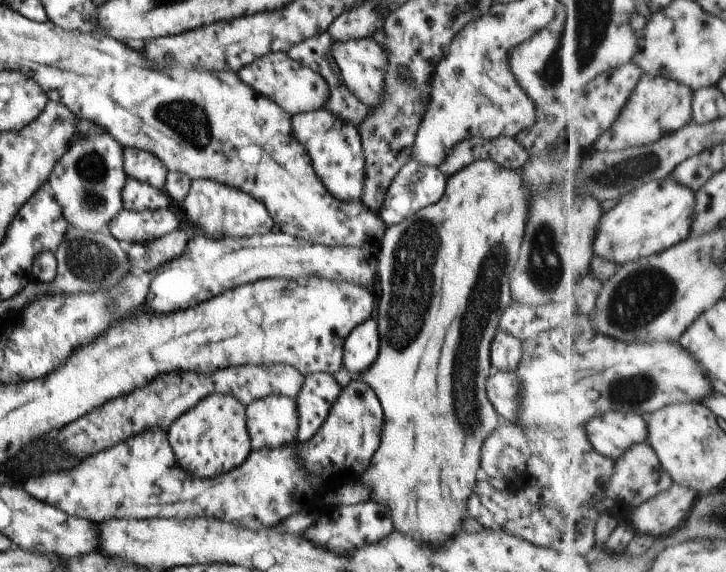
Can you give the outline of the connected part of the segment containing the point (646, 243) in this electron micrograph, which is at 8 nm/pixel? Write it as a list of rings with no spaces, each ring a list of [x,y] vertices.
[[[668,177],[649,182],[623,196],[612,210],[604,214],[594,244],[595,256],[614,261],[621,266],[678,246],[693,234],[697,202],[697,192],[678,182],[678,179]]]

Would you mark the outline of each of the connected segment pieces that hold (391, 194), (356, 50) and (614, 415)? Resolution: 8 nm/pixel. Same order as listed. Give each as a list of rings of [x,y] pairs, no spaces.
[[[410,159],[410,162],[407,162],[396,173],[378,214],[387,227],[398,224],[404,220],[404,217],[416,214],[419,210],[436,204],[444,196],[446,185],[446,178],[438,167],[426,166],[417,160]]]
[[[373,37],[357,38],[346,40],[346,42],[333,41],[332,56],[335,63],[335,70],[348,87],[348,90],[366,104],[366,106],[378,106],[384,98],[384,74],[386,74],[386,66],[388,66],[388,53],[384,46],[377,44]]]
[[[612,411],[593,418],[586,429],[595,449],[616,460],[633,446],[650,443],[648,417],[641,414]]]

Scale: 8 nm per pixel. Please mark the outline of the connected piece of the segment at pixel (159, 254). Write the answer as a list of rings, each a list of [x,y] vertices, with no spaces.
[[[176,229],[162,238],[125,245],[125,252],[133,271],[150,272],[166,262],[172,262],[174,258],[180,258],[188,240],[190,236],[185,231]]]

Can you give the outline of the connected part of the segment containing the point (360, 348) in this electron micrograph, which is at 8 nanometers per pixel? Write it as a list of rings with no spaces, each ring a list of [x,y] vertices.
[[[374,316],[352,329],[344,343],[343,366],[357,378],[366,372],[378,356],[380,350],[378,324]]]

